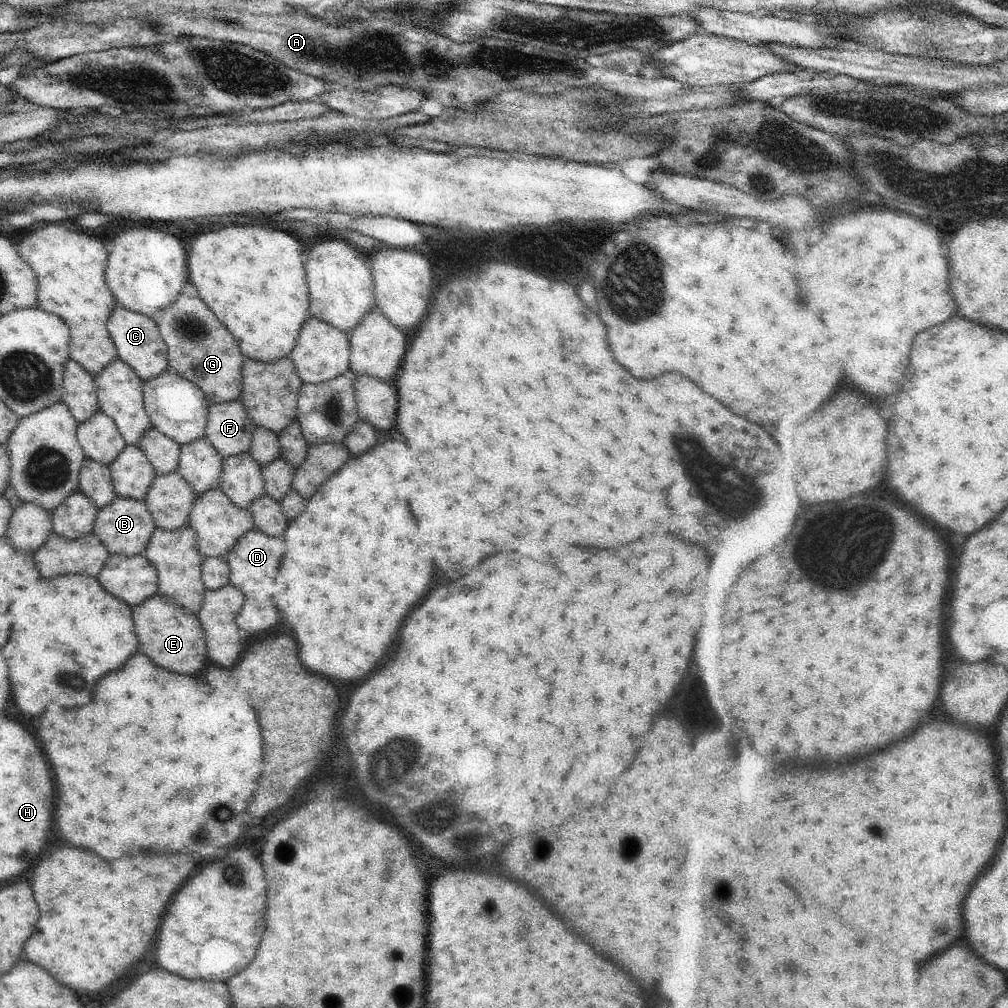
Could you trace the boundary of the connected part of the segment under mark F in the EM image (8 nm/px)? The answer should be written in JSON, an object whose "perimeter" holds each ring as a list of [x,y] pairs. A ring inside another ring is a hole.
{"perimeter":[[[240,398],[209,406],[204,437],[210,440],[223,460],[249,452],[255,430],[256,424]]]}

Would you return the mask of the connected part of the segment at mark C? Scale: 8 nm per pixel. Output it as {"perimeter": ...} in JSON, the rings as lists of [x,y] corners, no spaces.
{"perimeter":[[[116,303],[106,326],[117,350],[117,358],[136,370],[136,374],[144,380],[152,380],[156,376],[169,370],[167,348],[156,321],[150,316],[132,312]]]}

